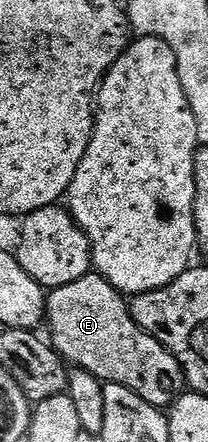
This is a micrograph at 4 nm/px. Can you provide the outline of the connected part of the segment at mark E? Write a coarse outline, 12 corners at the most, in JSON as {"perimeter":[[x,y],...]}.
{"perimeter":[[90,275],[52,290],[62,361],[162,411],[186,392],[175,355]]}

